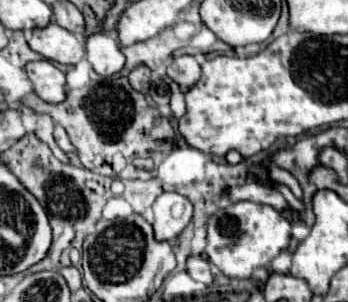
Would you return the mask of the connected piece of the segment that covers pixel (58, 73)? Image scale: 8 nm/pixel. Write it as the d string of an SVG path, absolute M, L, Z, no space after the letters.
M42 59L36 63L28 63L26 73L40 95L48 103L62 103L66 101L66 75L62 69L52 65L52 61Z

